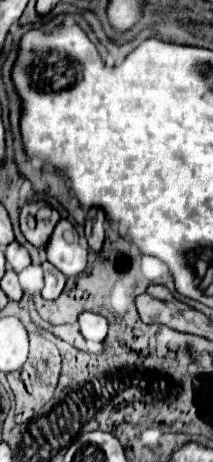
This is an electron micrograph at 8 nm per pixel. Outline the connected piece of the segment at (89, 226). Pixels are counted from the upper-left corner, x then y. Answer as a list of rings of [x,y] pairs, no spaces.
[[[91,210],[91,216],[89,216],[89,222],[85,224],[85,238],[87,238],[87,244],[93,252],[99,252],[101,246],[103,246],[103,238],[105,238],[105,230],[103,230],[103,222],[105,222],[105,216],[101,210]]]

